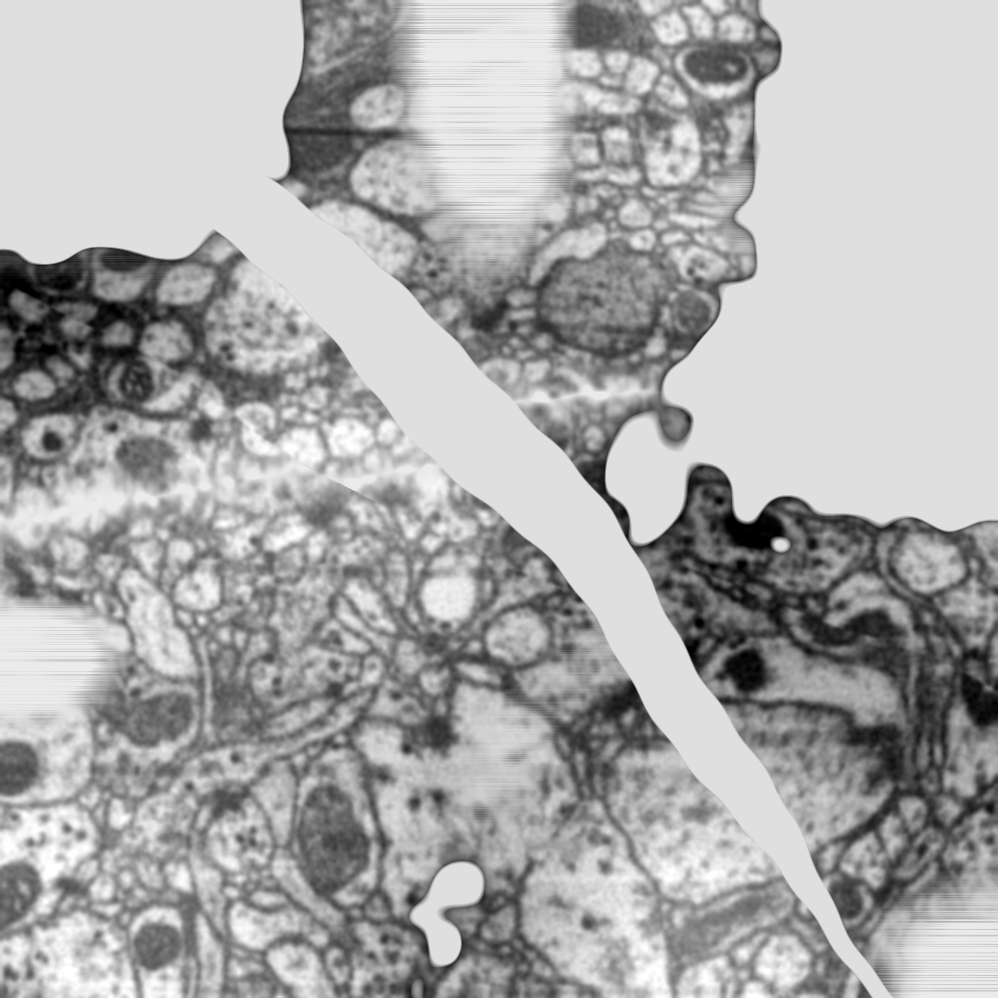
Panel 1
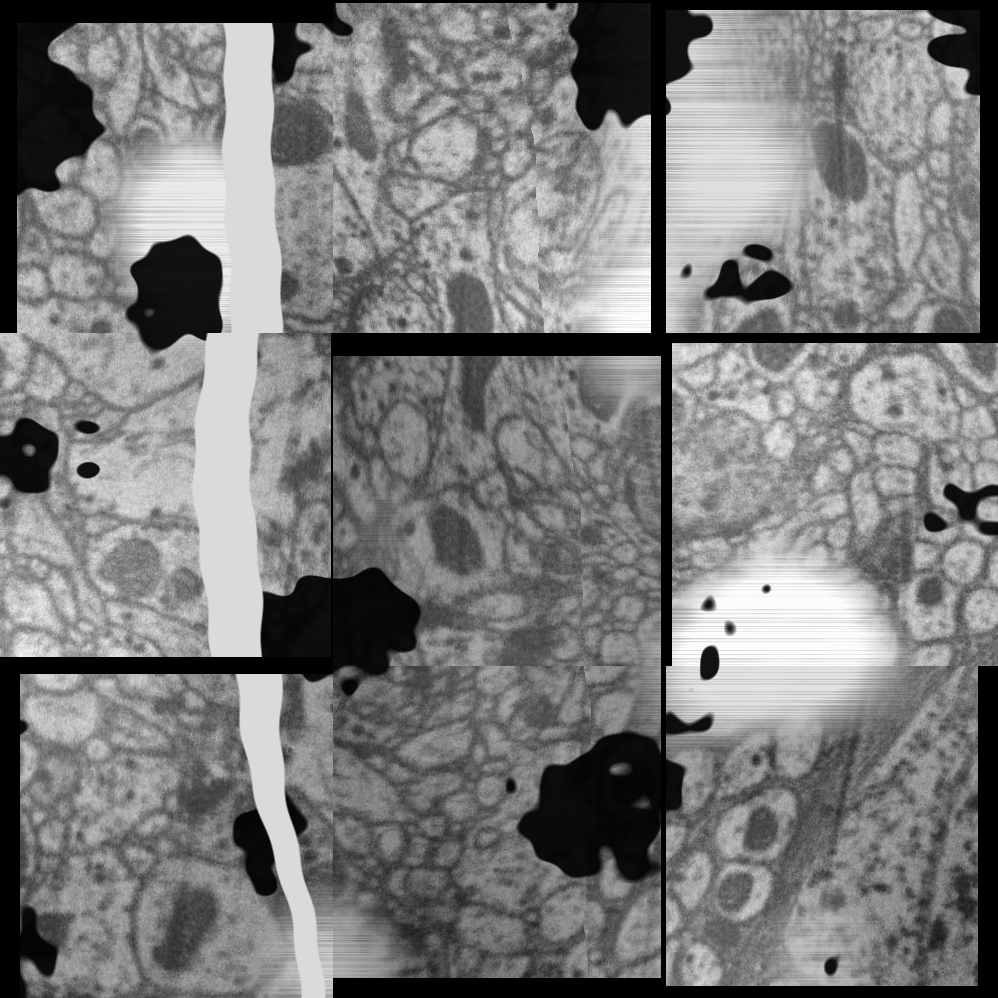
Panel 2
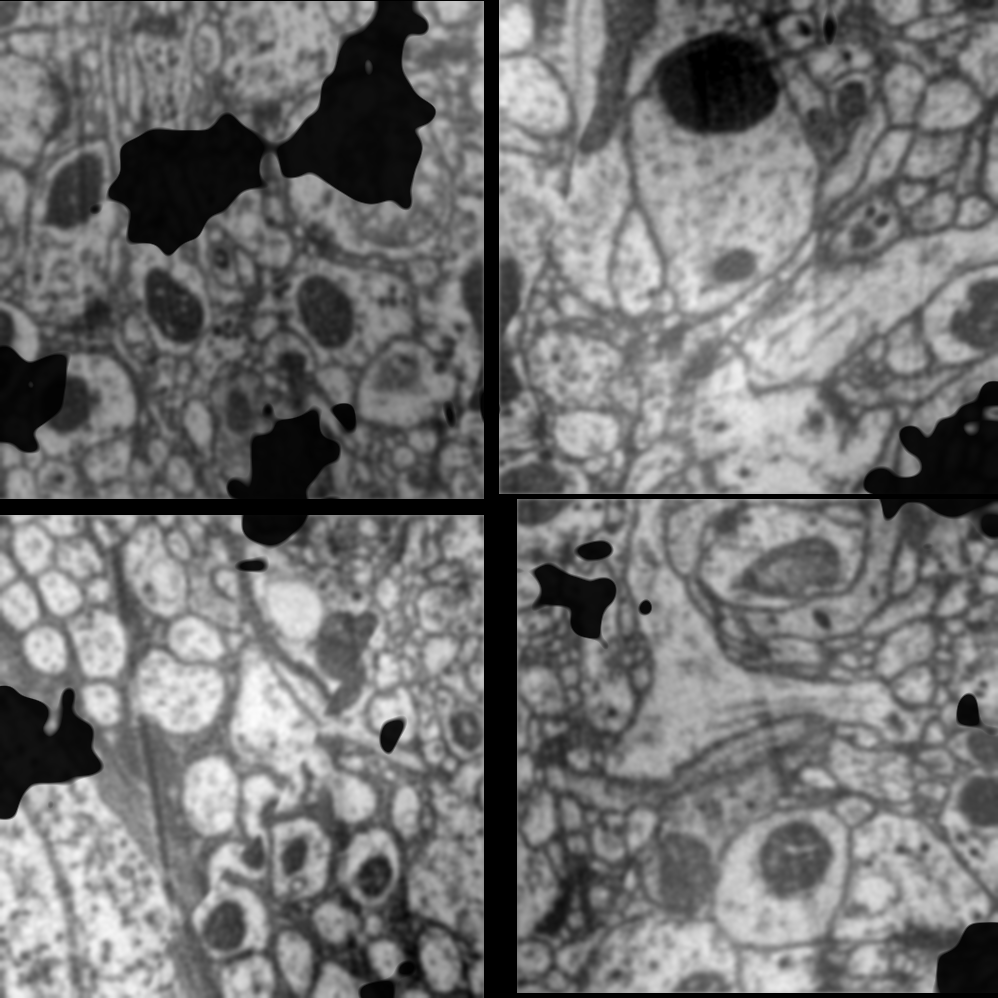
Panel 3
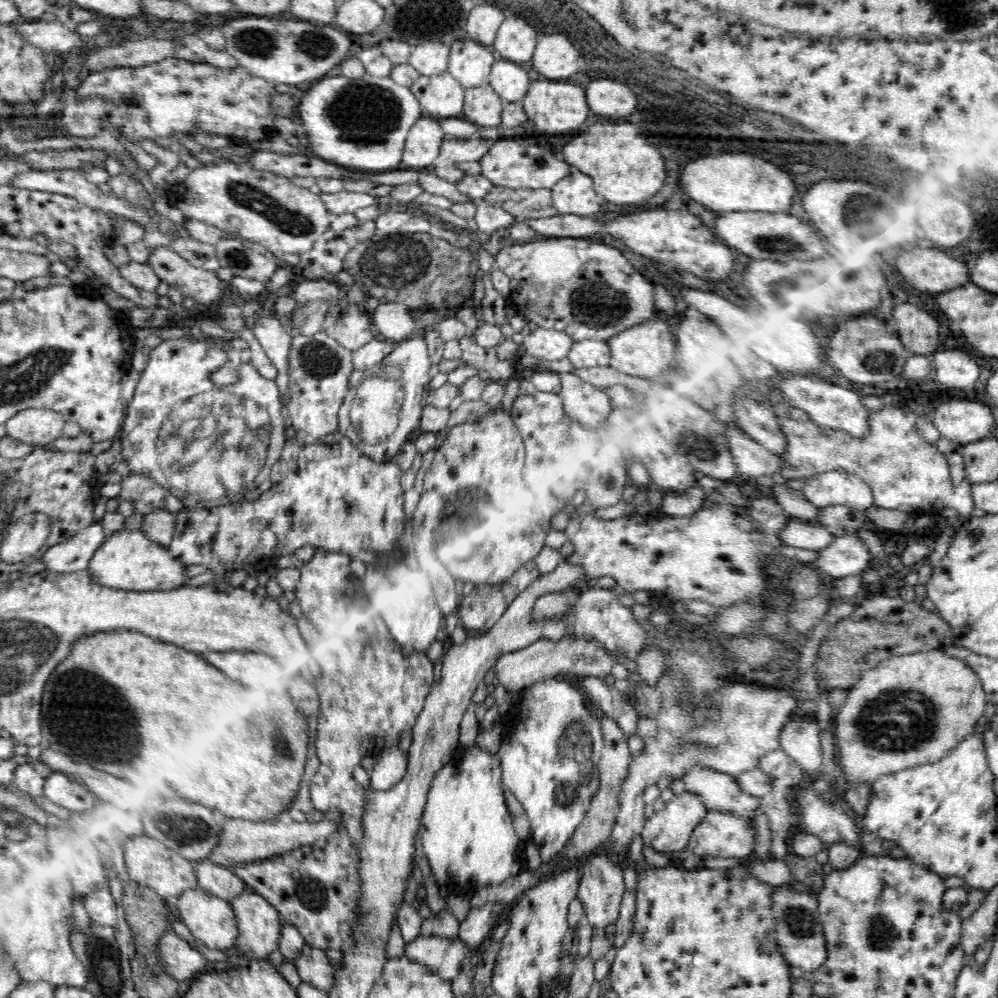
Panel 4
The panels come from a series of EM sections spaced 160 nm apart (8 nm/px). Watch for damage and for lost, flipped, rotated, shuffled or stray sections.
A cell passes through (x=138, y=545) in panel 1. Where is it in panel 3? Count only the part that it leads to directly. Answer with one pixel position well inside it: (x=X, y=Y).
(x=543, y=819)

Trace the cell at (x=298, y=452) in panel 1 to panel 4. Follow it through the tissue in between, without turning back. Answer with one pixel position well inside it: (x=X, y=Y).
(x=644, y=352)

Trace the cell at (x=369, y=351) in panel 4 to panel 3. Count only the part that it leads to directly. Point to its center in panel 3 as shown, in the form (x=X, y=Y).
(x=336, y=383)

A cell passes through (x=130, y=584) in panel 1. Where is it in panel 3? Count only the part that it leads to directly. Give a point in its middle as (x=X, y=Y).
(x=699, y=691)

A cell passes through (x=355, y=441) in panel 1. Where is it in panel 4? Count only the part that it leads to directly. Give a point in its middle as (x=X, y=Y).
(x=588, y=354)

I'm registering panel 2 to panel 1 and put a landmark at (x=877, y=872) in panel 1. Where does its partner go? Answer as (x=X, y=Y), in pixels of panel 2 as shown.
(x=159, y=111)

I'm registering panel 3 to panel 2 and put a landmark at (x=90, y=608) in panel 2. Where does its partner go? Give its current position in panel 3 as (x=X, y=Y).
(x=878, y=629)

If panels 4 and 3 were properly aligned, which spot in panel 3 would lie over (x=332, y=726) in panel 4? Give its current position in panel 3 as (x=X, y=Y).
(x=687, y=328)

